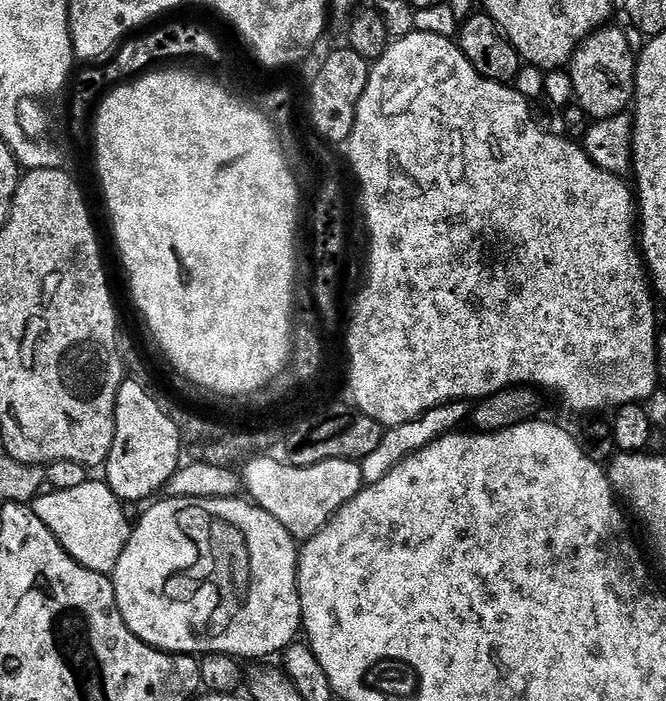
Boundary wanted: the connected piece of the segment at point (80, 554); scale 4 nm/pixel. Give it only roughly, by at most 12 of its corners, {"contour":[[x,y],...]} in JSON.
{"contour":[[105,481],[41,493],[32,514],[80,565],[110,574],[126,539]]}

